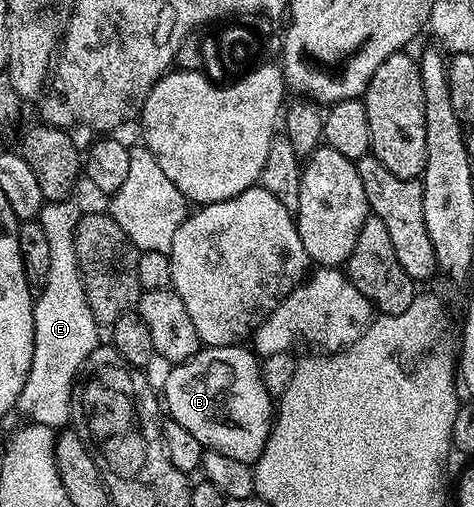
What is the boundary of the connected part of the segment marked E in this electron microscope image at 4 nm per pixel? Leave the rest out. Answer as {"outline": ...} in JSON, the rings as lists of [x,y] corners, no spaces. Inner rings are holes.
{"outline":[[[74,199],[52,200],[44,203],[39,211],[37,223],[41,230],[45,230],[45,239],[49,242],[49,278],[45,278],[45,286],[38,289],[33,300],[33,362],[25,386],[21,386],[17,405],[18,411],[23,411],[30,423],[44,424],[56,430],[70,425],[75,375],[85,358],[89,358],[91,351],[101,344],[101,328],[89,310],[77,266],[75,227],[81,209],[75,203]]]}

